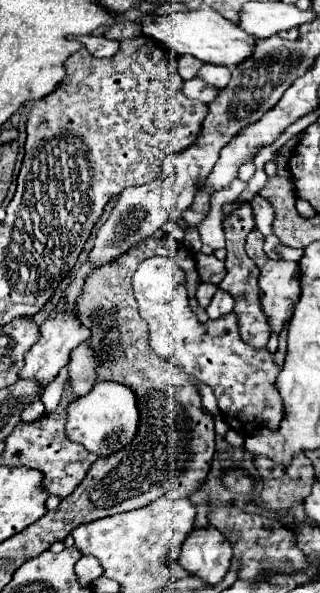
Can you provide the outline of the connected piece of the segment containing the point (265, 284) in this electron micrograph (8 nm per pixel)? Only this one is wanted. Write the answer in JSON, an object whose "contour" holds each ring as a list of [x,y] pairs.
{"contour":[[[254,228],[246,238],[246,254],[256,262],[260,268],[260,290],[262,290],[262,308],[270,320],[270,326],[274,332],[280,332],[284,322],[292,318],[292,308],[296,300],[300,298],[300,282],[298,282],[298,262],[282,262],[282,260],[270,260],[266,252],[262,250],[264,236]]]}

